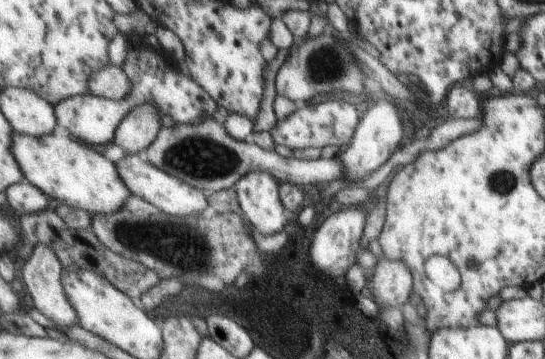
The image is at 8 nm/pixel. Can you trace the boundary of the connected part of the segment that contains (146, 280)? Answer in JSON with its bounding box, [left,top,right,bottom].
[16,209,158,299]

